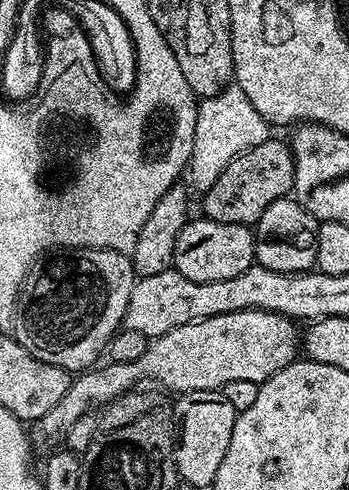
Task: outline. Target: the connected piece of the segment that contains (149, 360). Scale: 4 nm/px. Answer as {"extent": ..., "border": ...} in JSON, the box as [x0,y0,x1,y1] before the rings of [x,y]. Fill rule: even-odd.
{"extent":[38,309,298,437],"border":[[[261,309],[234,311],[230,315],[214,315],[210,319],[186,323],[182,327],[174,327],[174,331],[149,340],[148,349],[142,355],[142,359],[138,359],[134,363],[104,363],[99,367],[81,372],[73,380],[66,395],[62,395],[60,402],[40,420],[38,429],[41,429],[48,437],[54,436],[55,433],[57,435],[63,434],[78,419],[82,419],[82,415],[106,407],[133,387],[147,382],[144,381],[147,377],[152,380],[149,382],[155,383],[176,395],[190,391],[206,391],[207,389],[223,390],[224,385],[234,383],[234,379],[250,379],[257,383],[270,379],[278,371],[282,371],[282,367],[297,360],[297,357],[298,325],[292,318],[284,317],[281,313],[271,313]]]}

